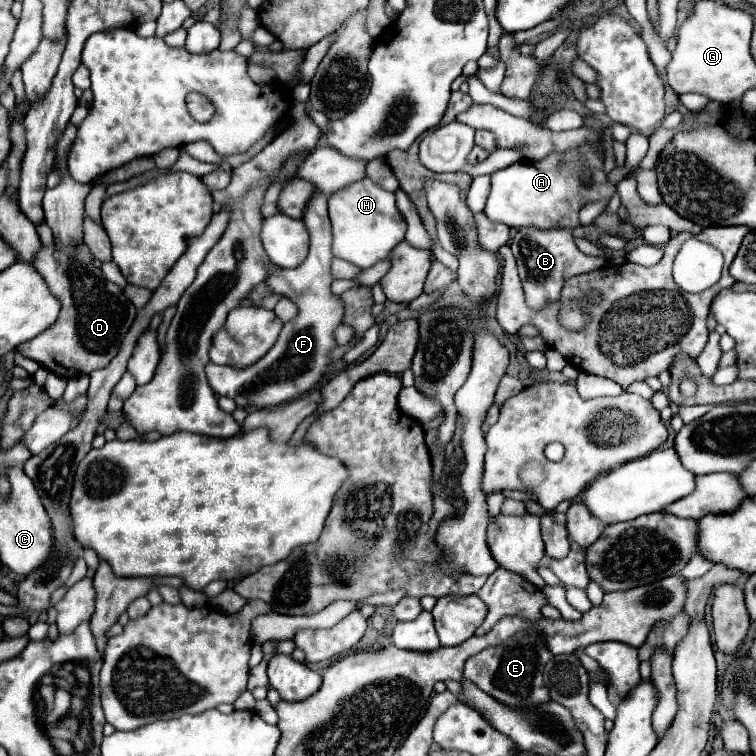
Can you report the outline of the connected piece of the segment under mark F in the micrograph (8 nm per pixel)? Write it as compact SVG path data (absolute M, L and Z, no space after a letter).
M315 190L311 200L307 202L303 212L303 222L311 238L309 254L305 262L301 262L293 270L279 268L267 280L267 284L271 286L271 292L289 296L297 304L299 308L297 318L283 326L275 346L249 368L237 370L231 366L217 366L213 362L207 364L205 372L211 388L219 396L233 398L239 408L245 408L249 404L257 408L285 404L309 392L321 380L325 368L331 364L331 360L327 358L327 352L335 346L333 330L341 324L343 308L341 308L341 300L329 288L333 280L329 272L331 258L333 258L331 256L331 224L327 218L327 196L321 190Z

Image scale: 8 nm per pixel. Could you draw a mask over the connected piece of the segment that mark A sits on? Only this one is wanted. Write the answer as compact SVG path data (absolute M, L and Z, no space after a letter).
M567 152L561 156L547 156L541 162L515 162L503 170L491 174L491 192L487 198L485 214L493 222L503 222L511 228L533 224L541 230L547 228L575 228L579 226L577 212L583 204L593 200L611 198L617 190L607 182L607 172L601 170L601 156L593 156L589 172L593 172L593 186L583 188L579 172L573 176L567 164Z

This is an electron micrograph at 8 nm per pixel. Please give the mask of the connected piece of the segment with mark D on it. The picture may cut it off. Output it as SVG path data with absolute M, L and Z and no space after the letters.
M43 246L41 256L37 256L35 268L45 278L53 296L61 302L61 312L55 324L51 324L35 338L19 344L17 350L25 358L35 360L39 366L51 370L61 378L83 376L91 374L97 368L105 368L115 358L123 336L135 320L135 306L125 298L123 290L109 280L99 280L91 288L91 272L101 270L91 264L87 246L69 250Z

